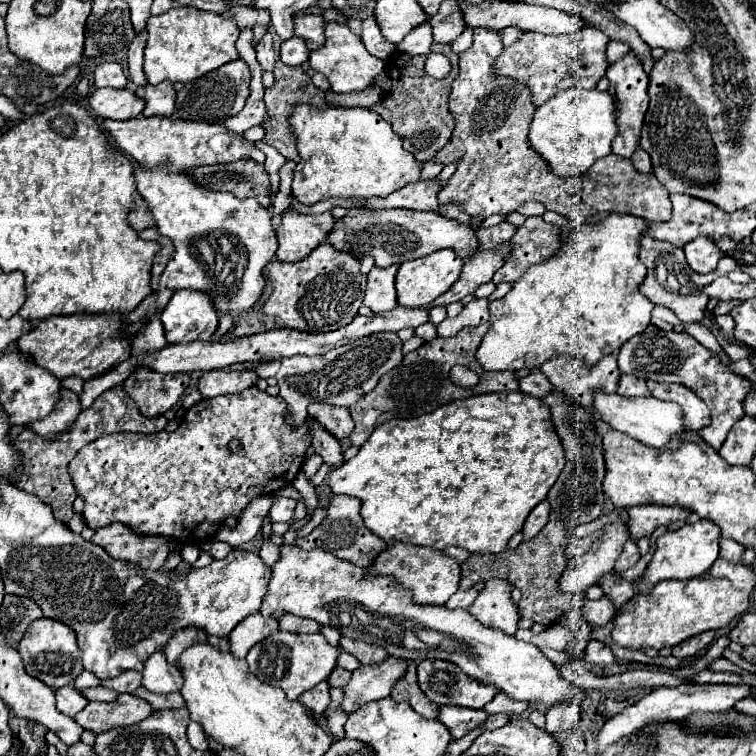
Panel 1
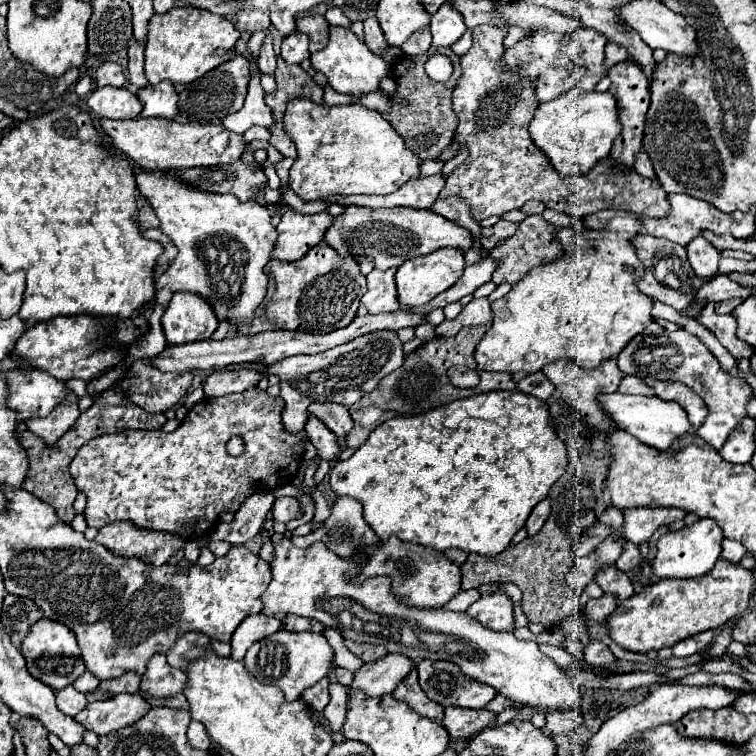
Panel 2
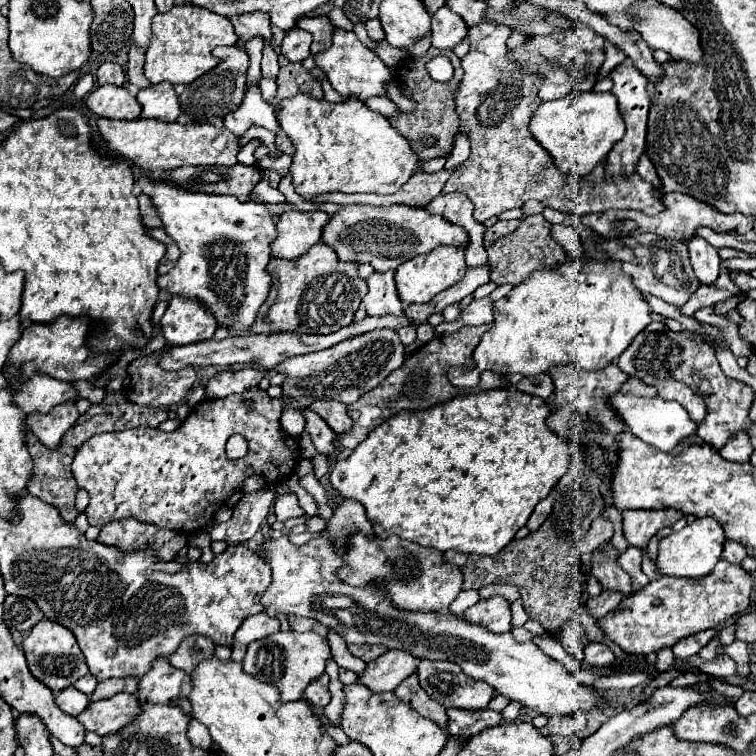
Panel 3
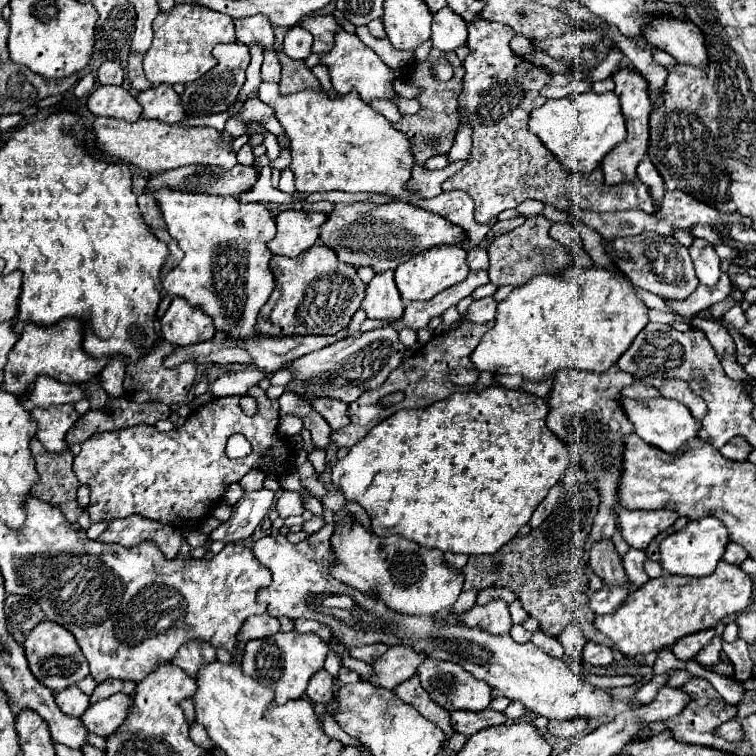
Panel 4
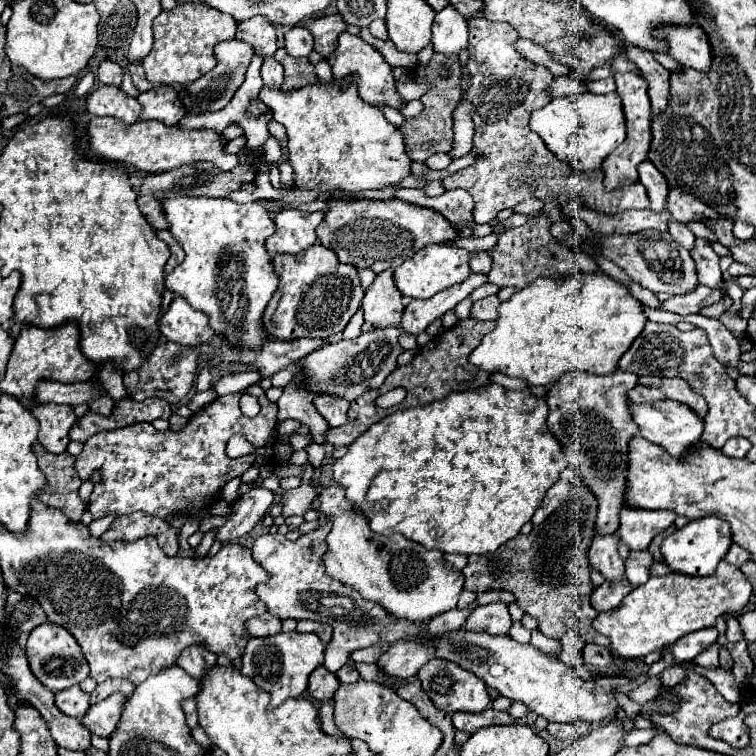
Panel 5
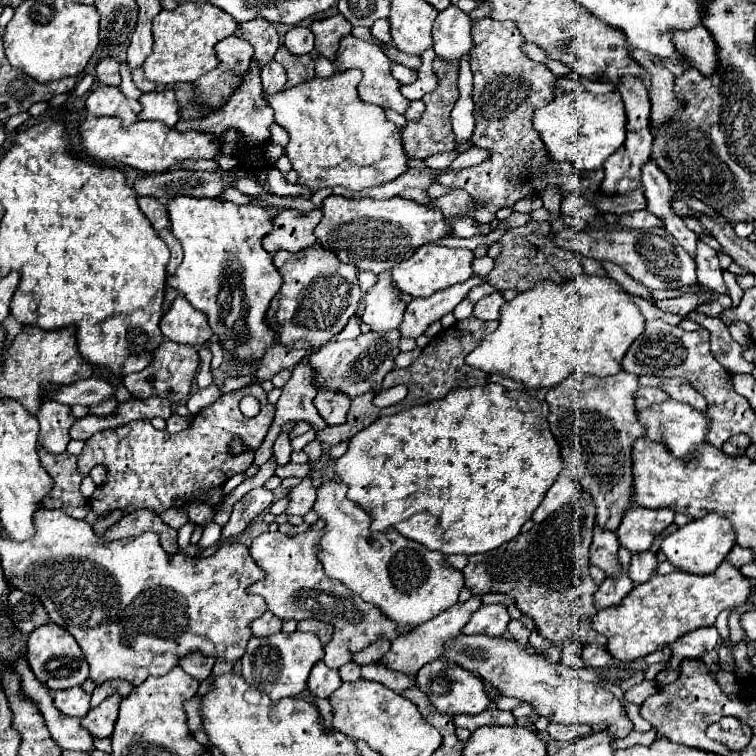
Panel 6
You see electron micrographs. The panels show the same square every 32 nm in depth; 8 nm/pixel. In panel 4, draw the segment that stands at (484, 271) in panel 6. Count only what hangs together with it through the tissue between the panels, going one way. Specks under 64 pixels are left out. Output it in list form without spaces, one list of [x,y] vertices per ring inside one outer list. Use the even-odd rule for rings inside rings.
[[[262,82],[258,94],[262,102],[270,104],[276,110],[276,118],[282,124],[286,136],[290,138],[290,170],[296,178],[296,192],[312,194],[342,190],[398,196],[428,212],[440,214],[452,224],[460,224],[466,230],[468,240],[472,242],[466,258],[468,266],[472,270],[488,270],[488,254],[484,248],[480,248],[480,242],[488,234],[490,226],[482,226],[474,220],[472,198],[466,192],[456,190],[424,200],[404,190],[404,184],[412,176],[412,168],[416,164],[410,144],[402,132],[398,132],[380,112],[362,102],[356,92],[338,96],[336,100],[330,100],[326,92],[312,90],[304,90],[292,96],[278,96],[278,84]]]

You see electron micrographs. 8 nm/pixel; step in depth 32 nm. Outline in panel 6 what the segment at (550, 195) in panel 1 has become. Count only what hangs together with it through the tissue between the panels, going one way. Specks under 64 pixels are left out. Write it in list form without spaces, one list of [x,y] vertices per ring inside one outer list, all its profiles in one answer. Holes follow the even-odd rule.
[[[490,18],[474,20],[472,22],[472,52],[470,52],[470,70],[474,74],[474,136],[472,142],[478,148],[490,152],[490,158],[482,164],[444,172],[440,184],[448,188],[462,188],[478,202],[474,210],[474,220],[484,224],[496,218],[496,212],[506,206],[514,206],[518,200],[528,196],[542,196],[548,186],[556,186],[564,196],[572,192],[580,192],[598,212],[632,212],[642,210],[648,206],[644,188],[638,186],[624,194],[604,194],[602,192],[602,178],[604,172],[580,172],[572,168],[572,164],[560,164],[550,158],[546,152],[538,132],[532,128],[532,112],[540,106],[546,106],[552,96],[552,84],[556,76],[540,62],[530,60],[522,52],[524,38],[520,36],[518,28],[510,22],[496,22]]]

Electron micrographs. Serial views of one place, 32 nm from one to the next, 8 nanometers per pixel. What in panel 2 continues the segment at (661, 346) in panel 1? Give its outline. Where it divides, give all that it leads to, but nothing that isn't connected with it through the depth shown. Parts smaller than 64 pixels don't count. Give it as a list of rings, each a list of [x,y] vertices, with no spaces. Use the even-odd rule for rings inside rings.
[[[650,322],[650,326],[640,336],[634,336],[626,344],[626,348],[618,354],[618,368],[624,374],[632,374],[640,378],[654,378],[654,380],[682,382],[688,388],[692,388],[706,402],[710,410],[706,424],[698,428],[698,436],[704,442],[708,442],[712,448],[720,450],[728,434],[736,428],[736,424],[740,424],[740,420],[746,418],[746,404],[752,398],[750,384],[738,376],[724,372],[718,360],[710,354],[710,350],[696,336],[686,338],[684,346],[678,348],[670,342],[674,340],[670,336],[668,336],[668,342],[660,342],[660,334],[664,334],[660,324]]]

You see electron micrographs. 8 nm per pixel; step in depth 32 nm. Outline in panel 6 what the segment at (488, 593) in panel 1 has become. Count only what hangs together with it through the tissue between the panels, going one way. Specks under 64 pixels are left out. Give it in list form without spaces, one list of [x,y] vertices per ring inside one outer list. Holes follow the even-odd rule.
[[[488,604],[488,606],[480,606],[470,616],[470,620],[462,632],[500,636],[506,632],[508,622],[510,622],[510,614],[504,604]]]

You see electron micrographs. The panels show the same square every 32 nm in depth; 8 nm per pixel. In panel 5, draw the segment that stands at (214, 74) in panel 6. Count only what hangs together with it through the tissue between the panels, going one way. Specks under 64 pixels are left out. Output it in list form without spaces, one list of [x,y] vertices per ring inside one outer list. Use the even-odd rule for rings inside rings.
[[[230,40],[230,42],[220,42],[216,48],[214,48],[214,56],[218,56],[218,62],[214,70],[206,72],[202,78],[186,84],[186,96],[182,98],[184,102],[184,108],[188,112],[194,112],[194,114],[204,114],[204,112],[218,112],[222,110],[230,100],[232,96],[236,94],[236,90],[242,86],[244,82],[244,72],[250,64],[250,58],[252,58],[252,46],[242,42],[242,40]]]

